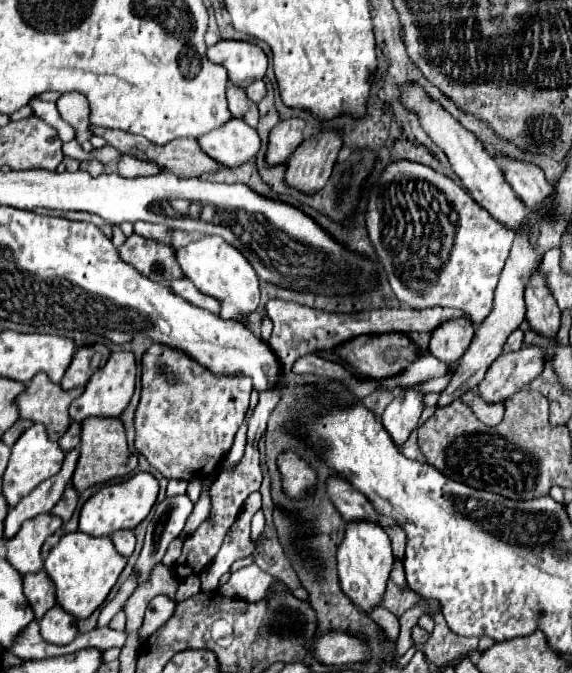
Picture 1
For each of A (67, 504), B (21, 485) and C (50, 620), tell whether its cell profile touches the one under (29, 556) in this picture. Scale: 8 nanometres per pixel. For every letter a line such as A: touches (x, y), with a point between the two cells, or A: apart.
A: touches (57, 516)
B: apart
C: apart

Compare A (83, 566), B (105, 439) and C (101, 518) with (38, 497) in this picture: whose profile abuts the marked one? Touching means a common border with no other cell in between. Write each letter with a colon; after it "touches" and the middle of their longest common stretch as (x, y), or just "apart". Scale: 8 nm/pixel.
A: apart
B: touches (76, 465)
C: apart

